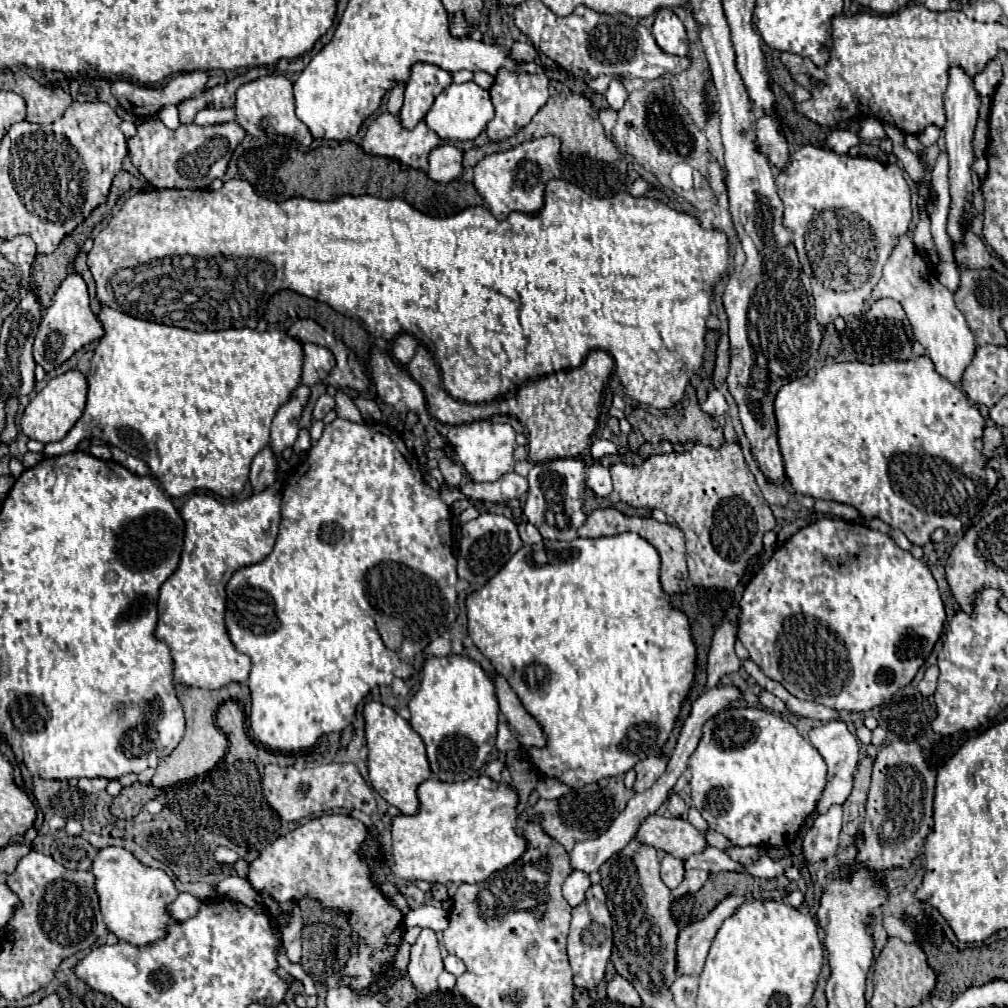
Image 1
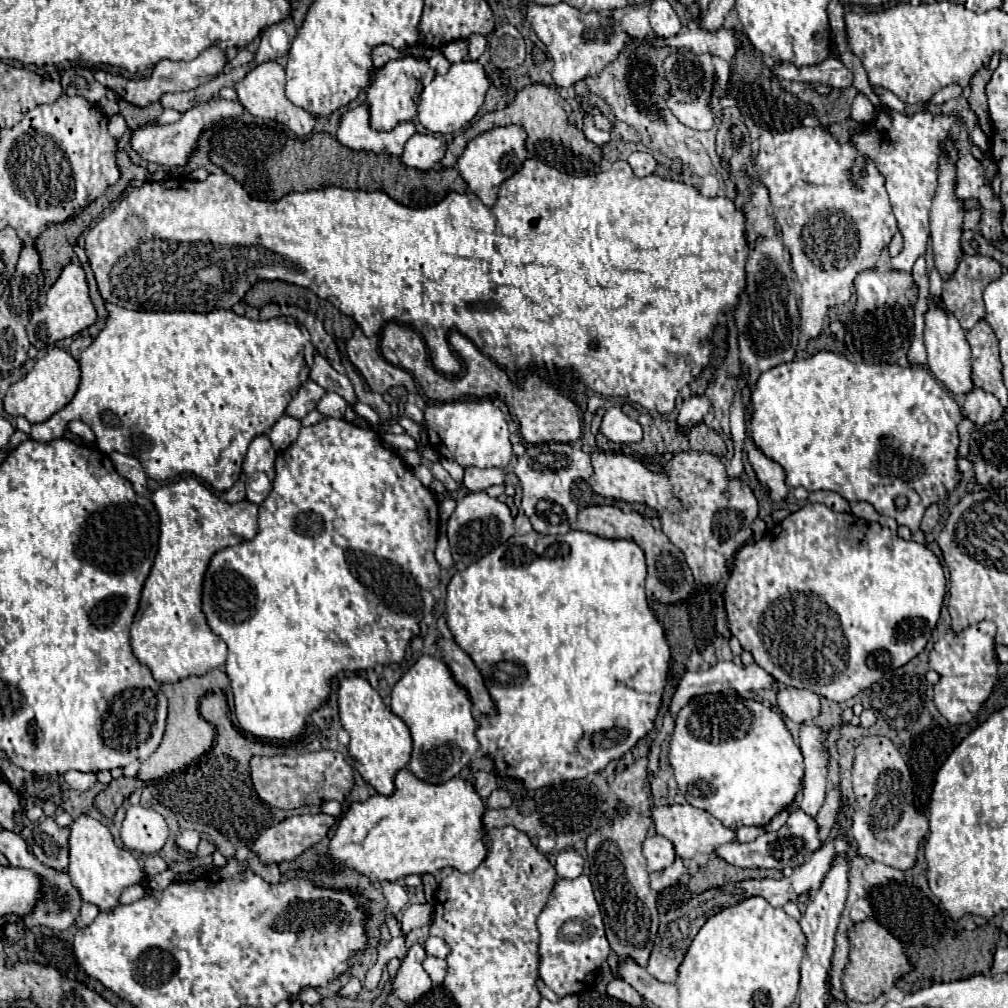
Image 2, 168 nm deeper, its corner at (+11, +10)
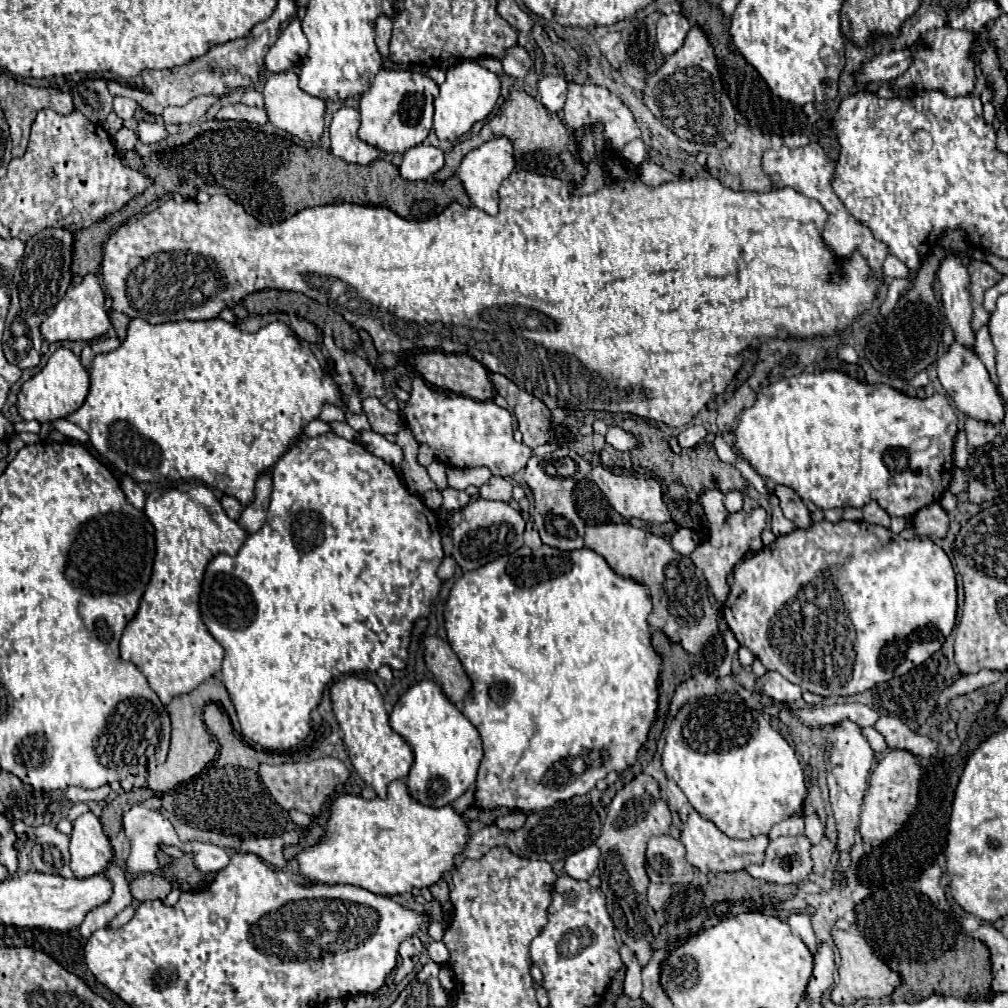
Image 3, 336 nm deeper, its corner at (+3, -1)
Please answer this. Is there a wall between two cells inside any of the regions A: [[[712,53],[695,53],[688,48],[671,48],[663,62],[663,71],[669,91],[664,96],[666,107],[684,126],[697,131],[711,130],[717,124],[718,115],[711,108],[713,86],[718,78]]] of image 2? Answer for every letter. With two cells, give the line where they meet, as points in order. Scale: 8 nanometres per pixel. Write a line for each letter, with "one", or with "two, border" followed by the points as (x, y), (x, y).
A: one

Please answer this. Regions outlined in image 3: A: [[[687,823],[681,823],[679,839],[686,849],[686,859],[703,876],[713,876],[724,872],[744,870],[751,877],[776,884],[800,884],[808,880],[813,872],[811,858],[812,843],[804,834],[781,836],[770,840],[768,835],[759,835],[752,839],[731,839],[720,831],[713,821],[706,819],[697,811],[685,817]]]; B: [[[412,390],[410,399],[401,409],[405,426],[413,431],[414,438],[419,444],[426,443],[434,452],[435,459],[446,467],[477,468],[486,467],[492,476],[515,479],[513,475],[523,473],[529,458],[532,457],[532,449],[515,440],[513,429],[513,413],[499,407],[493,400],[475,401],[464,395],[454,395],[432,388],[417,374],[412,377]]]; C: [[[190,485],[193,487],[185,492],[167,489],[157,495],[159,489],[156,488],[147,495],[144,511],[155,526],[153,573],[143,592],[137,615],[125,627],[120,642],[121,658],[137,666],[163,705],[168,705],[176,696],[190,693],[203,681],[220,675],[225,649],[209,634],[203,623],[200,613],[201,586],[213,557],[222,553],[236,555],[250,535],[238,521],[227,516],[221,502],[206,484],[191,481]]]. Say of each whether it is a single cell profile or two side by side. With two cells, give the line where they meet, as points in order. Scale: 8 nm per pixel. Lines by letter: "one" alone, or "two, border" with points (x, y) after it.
A: two, border (770, 840), (763, 853), (762, 861), (749, 864), (743, 869)
B: one
C: one

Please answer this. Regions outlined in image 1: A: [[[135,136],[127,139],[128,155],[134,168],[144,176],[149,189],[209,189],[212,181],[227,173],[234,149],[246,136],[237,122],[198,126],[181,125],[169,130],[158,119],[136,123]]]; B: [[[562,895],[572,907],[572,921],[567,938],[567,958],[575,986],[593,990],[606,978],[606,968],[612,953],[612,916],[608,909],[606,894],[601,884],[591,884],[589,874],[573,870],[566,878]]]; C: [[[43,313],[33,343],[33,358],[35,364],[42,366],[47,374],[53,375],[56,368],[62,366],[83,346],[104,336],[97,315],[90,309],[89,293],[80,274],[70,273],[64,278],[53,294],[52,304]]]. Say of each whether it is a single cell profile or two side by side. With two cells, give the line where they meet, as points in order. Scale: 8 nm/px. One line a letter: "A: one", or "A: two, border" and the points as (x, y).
A: one
B: two, border (591, 884), (585, 891), (583, 900), (572, 909)
C: one

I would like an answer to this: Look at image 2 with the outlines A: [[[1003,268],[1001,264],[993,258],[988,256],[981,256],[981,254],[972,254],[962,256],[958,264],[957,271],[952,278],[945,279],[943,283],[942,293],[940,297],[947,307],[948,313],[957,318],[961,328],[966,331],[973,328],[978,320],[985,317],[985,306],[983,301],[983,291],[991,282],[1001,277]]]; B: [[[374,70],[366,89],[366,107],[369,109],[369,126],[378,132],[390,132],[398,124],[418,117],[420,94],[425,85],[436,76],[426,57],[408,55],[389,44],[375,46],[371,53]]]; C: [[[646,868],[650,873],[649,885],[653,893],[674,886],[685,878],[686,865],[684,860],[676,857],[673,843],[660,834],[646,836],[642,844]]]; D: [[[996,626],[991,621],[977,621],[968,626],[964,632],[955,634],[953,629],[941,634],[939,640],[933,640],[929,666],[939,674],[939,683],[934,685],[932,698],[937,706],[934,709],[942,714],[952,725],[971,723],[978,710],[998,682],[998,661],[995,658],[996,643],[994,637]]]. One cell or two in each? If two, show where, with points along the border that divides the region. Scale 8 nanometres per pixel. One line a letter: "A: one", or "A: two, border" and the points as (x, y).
A: one
B: two, border (408, 56), (390, 59), (382, 66), (374, 69)
C: two, border (676, 857), (667, 867), (650, 873)
D: one

